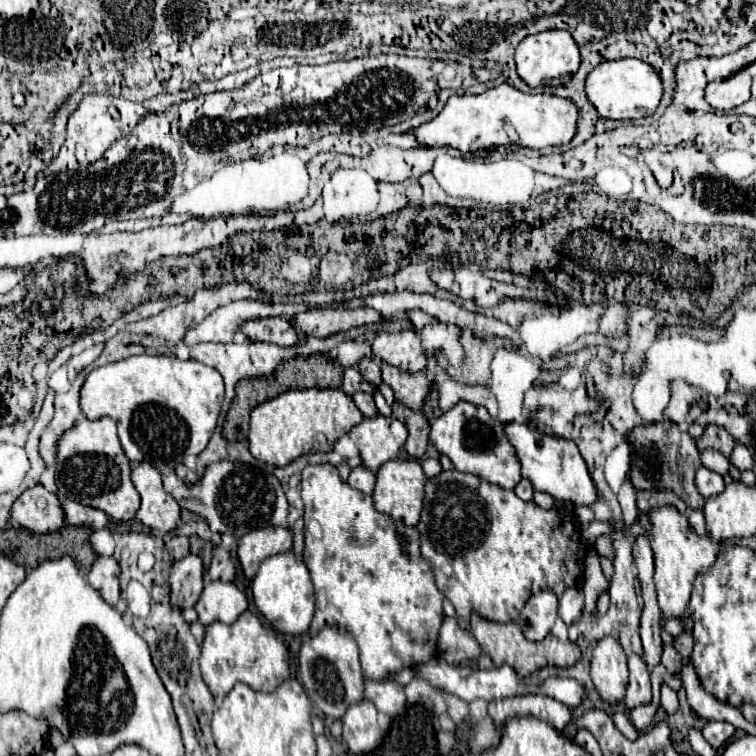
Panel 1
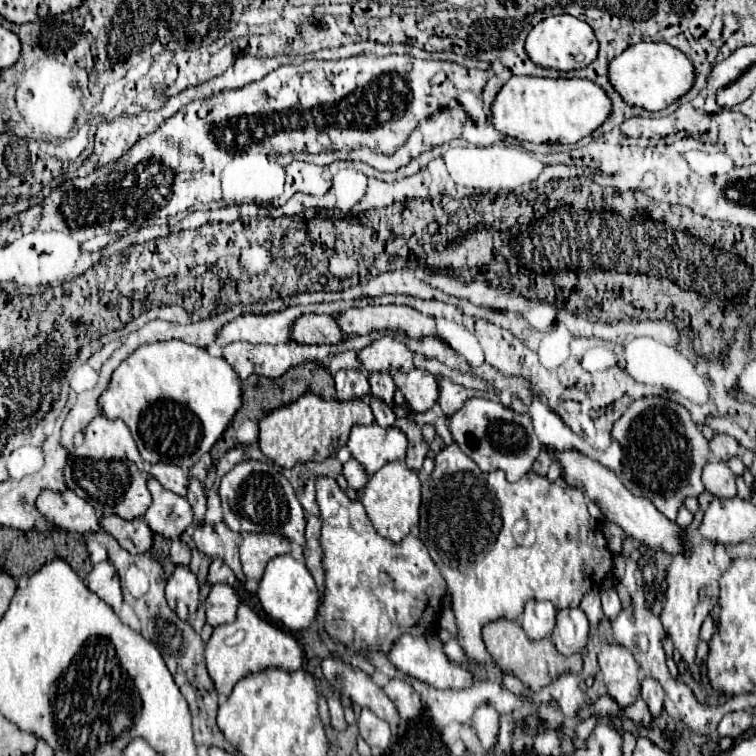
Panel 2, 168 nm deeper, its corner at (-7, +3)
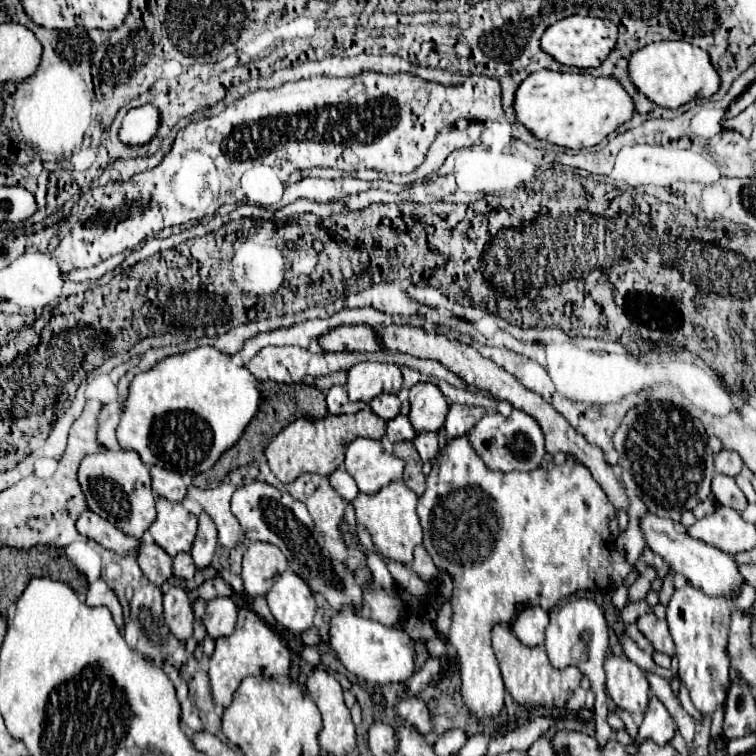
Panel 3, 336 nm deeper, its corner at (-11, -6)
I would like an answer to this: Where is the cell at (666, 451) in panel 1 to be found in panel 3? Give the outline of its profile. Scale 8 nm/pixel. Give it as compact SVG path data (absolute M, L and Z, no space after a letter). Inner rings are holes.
M662 401L638 405L626 413L612 439L620 455L620 477L626 489L638 495L650 513L678 523L684 511L694 509L710 495L714 453L708 447L704 425L686 409Z

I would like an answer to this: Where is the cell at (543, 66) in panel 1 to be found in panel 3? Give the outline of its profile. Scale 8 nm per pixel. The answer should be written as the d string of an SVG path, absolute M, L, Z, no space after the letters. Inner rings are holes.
M570 15L566 19L556 21L546 29L542 35L542 49L552 55L556 61L564 65L572 65L578 69L590 69L602 65L602 61L608 57L608 53L616 47L618 39L618 27L608 19L598 17L582 17L582 15Z

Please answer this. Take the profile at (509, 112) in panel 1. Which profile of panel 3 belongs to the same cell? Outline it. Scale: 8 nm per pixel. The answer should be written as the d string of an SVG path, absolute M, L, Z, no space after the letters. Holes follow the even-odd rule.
M542 69L532 73L518 87L514 109L518 121L538 139L578 151L582 147L598 145L606 135L616 131L622 123L630 121L634 115L634 101L612 77Z

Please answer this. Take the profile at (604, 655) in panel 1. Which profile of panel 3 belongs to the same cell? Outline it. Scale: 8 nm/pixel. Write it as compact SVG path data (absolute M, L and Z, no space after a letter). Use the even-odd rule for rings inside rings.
M610 655L604 661L604 671L606 671L606 689L612 701L630 715L644 713L648 707L648 689L650 689L646 673L628 657L614 657L614 655Z

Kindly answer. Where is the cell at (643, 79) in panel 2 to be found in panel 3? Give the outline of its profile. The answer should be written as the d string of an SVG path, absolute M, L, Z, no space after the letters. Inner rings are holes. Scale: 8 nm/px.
M684 41L650 43L630 57L630 77L650 101L666 109L678 109L694 99L708 99L720 87L720 75L712 67L708 51Z

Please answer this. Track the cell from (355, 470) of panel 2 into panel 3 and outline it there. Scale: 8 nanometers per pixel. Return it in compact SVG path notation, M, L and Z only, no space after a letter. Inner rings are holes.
M340 465L332 475L328 475L328 481L332 483L332 489L334 489L344 501L354 501L354 497L358 495L358 487L356 487L354 479L344 471L342 465Z

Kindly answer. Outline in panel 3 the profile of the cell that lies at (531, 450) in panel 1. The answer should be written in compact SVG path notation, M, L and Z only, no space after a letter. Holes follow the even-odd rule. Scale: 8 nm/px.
M648 513L642 523L642 533L644 533L644 539L646 539L646 545L662 555L676 573L684 575L694 587L702 589L706 595L710 597L734 597L742 583L744 583L744 577L740 575L738 571L738 565L732 561L730 555L722 553L720 549L704 543L704 541L698 541L698 539L692 539L686 531L680 531L676 529L674 521L672 519L662 519L662 517L656 517L652 513Z

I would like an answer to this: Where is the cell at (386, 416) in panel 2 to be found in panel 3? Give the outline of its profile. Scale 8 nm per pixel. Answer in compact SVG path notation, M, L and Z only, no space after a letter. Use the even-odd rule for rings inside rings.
M398 415L396 419L390 419L390 421L388 421L386 437L390 439L390 443L400 443L400 441L404 441L404 439L414 439L414 437L416 437L416 431L414 431L414 427L410 425L408 417Z

